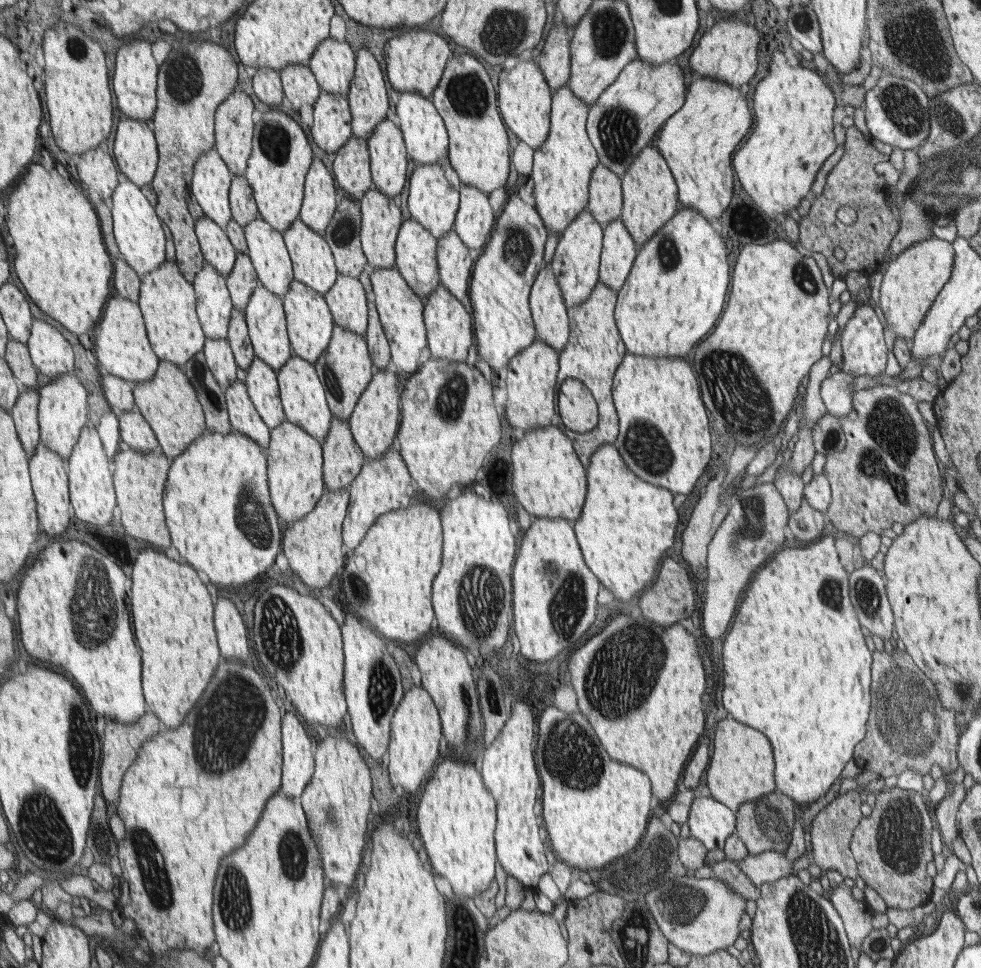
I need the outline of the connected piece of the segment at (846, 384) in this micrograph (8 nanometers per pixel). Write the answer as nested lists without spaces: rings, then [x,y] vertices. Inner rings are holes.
[[[838,371],[829,374],[820,388],[820,398],[826,405],[827,414],[835,417],[844,417],[852,410],[852,396],[854,390],[850,388],[858,376],[851,375],[846,371]]]

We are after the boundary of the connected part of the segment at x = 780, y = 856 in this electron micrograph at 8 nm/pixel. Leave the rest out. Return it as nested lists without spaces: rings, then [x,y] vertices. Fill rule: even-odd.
[[[768,851],[758,855],[749,854],[736,864],[750,878],[750,882],[760,888],[765,883],[791,876],[794,861],[784,856],[784,853]]]

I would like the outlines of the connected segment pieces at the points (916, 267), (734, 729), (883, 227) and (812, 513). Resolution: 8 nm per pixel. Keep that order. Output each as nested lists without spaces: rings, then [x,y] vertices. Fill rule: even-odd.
[[[932,235],[927,239],[923,238],[920,242],[911,244],[890,262],[880,286],[879,305],[886,318],[887,329],[894,332],[896,338],[902,338],[902,340],[910,342],[916,336],[918,327],[921,326],[923,318],[926,316],[931,304],[940,294],[944,285],[950,280],[952,269],[955,265],[954,261],[955,250],[952,243]]]
[[[731,716],[715,725],[714,747],[706,770],[706,780],[711,797],[736,812],[744,803],[755,802],[758,798],[777,792],[775,778],[775,754],[771,740],[762,731],[740,724]]]
[[[855,126],[846,130],[842,158],[828,173],[823,191],[812,198],[808,214],[799,221],[801,245],[812,252],[824,254],[835,278],[841,279],[850,271],[862,270],[867,274],[876,272],[878,264],[883,262],[889,243],[899,231],[898,221],[884,201],[888,196],[888,185],[884,177],[874,169],[878,162],[888,162],[889,156],[880,153]],[[842,206],[850,206],[856,210],[853,224],[844,224],[836,216],[836,211],[840,212]],[[837,245],[844,250],[850,250],[848,254],[852,254],[852,258],[838,261],[834,257],[834,248]]]
[[[803,499],[798,510],[789,513],[788,534],[790,542],[805,543],[818,540],[822,536],[826,514],[816,510]]]

